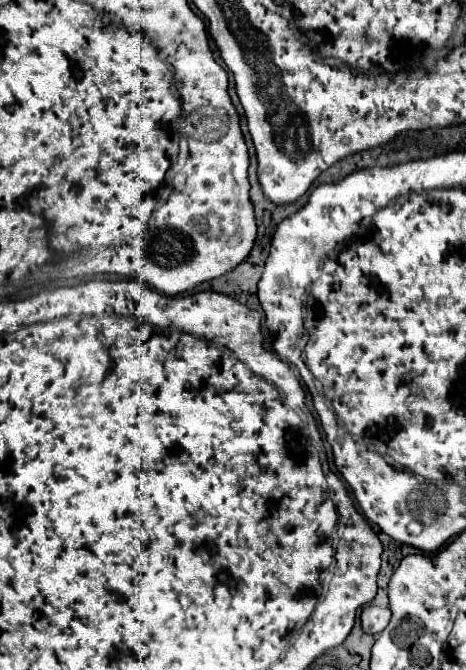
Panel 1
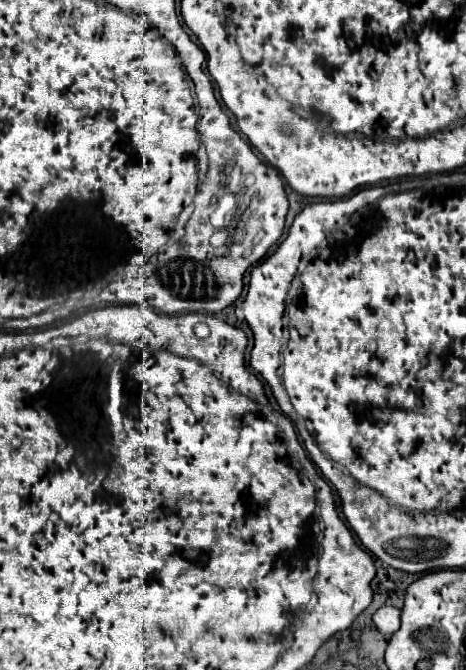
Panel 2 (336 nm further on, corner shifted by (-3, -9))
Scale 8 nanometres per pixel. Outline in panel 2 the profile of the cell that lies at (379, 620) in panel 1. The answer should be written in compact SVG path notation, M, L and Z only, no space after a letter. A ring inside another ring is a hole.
M384 605L374 613L374 623L384 635L392 635L400 629L400 609Z

